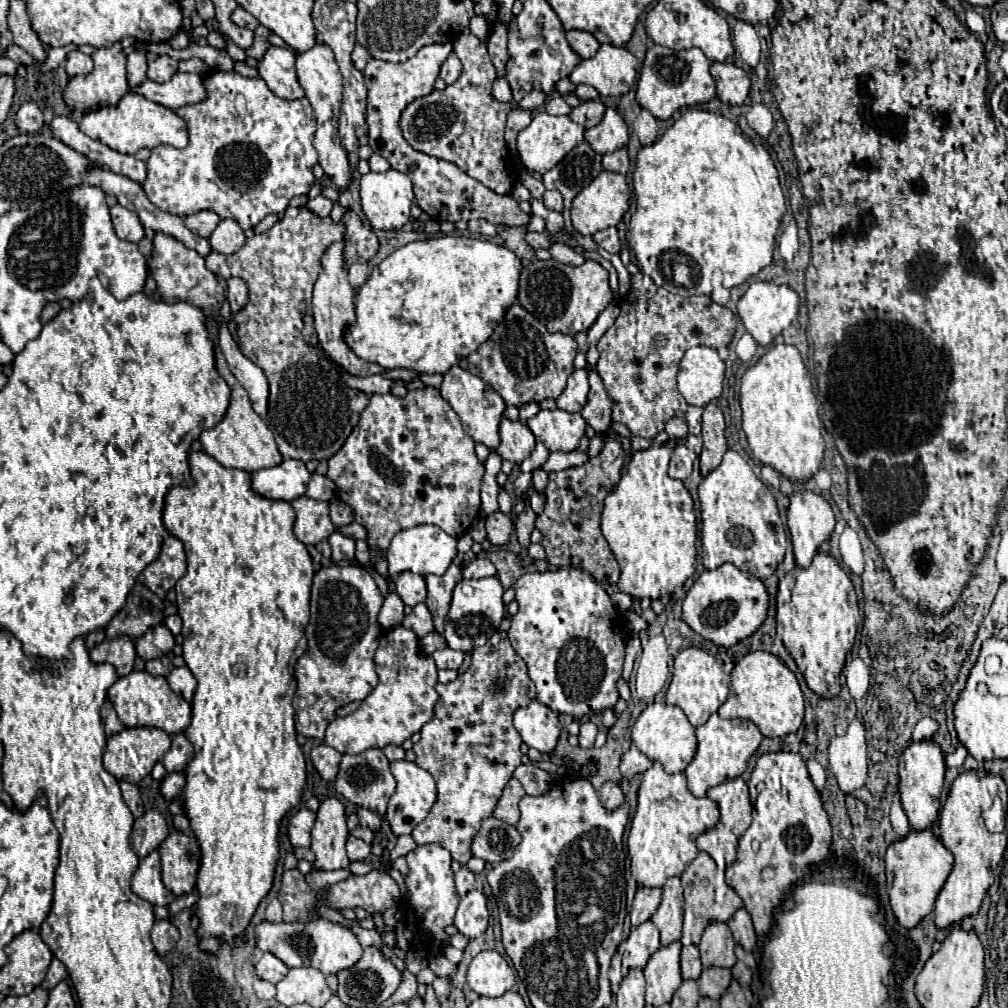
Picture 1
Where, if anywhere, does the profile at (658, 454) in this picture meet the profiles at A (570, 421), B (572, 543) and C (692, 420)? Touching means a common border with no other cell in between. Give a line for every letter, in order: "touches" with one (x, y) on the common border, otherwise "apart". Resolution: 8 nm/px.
A: apart
B: touches (604, 536)
C: apart

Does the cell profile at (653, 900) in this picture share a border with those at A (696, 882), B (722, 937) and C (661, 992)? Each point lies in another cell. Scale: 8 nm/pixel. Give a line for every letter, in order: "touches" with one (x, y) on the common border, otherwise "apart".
A: apart
B: apart
C: apart

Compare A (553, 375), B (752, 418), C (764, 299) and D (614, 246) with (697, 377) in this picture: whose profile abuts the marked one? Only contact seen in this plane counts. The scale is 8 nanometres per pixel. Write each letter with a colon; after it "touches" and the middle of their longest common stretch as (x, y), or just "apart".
A: apart
B: apart
C: apart
D: apart

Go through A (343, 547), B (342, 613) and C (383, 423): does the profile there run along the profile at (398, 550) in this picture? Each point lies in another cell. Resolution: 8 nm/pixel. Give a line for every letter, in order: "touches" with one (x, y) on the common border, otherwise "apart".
A: apart
B: apart
C: touches (419, 525)

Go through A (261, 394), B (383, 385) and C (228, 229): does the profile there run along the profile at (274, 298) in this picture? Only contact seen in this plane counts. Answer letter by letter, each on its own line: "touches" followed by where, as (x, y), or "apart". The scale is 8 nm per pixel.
A: touches (258, 367)
B: touches (352, 387)
C: touches (229, 253)

